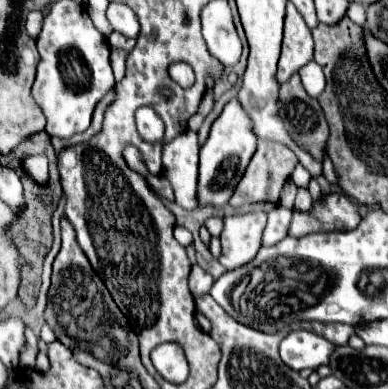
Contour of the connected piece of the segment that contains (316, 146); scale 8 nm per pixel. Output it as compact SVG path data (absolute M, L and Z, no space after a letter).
M299 74L281 84L279 114L293 140L309 150L313 158L323 162L327 152L329 126L319 102L303 90Z

